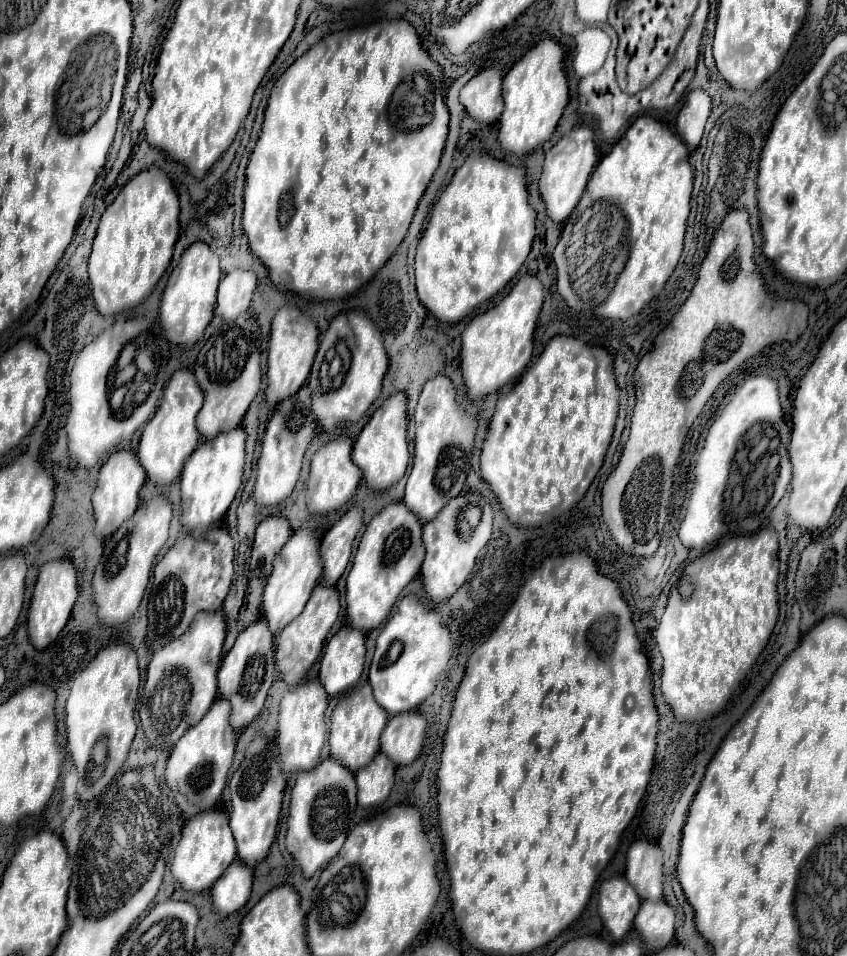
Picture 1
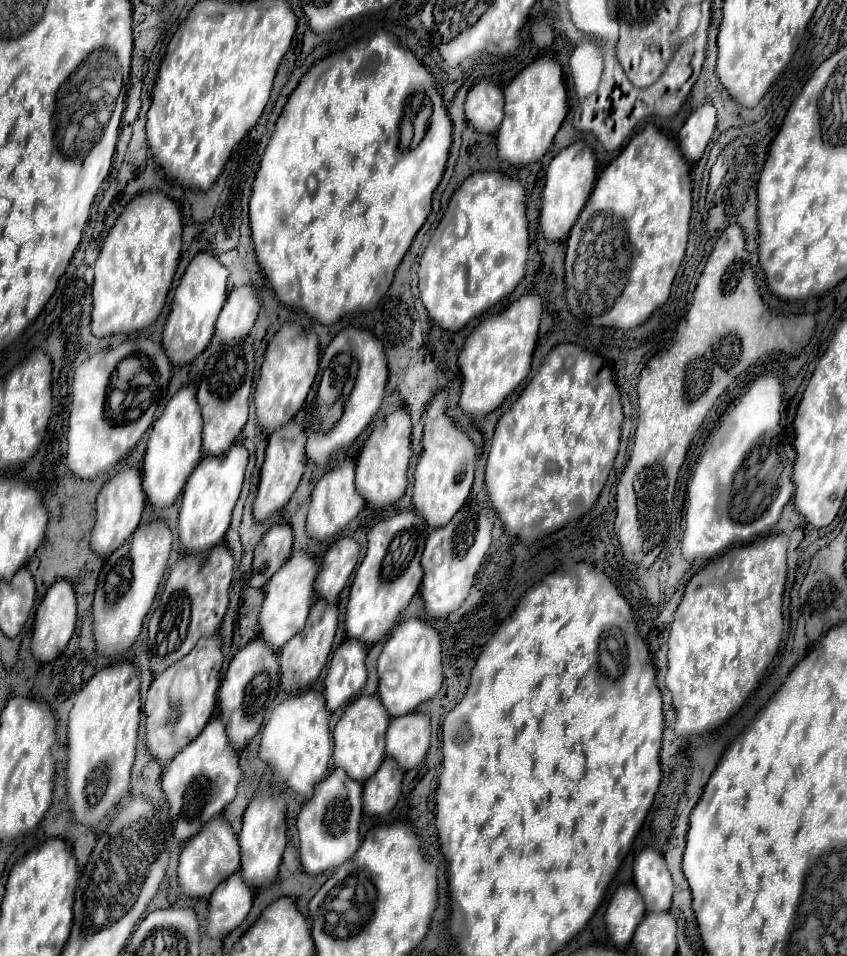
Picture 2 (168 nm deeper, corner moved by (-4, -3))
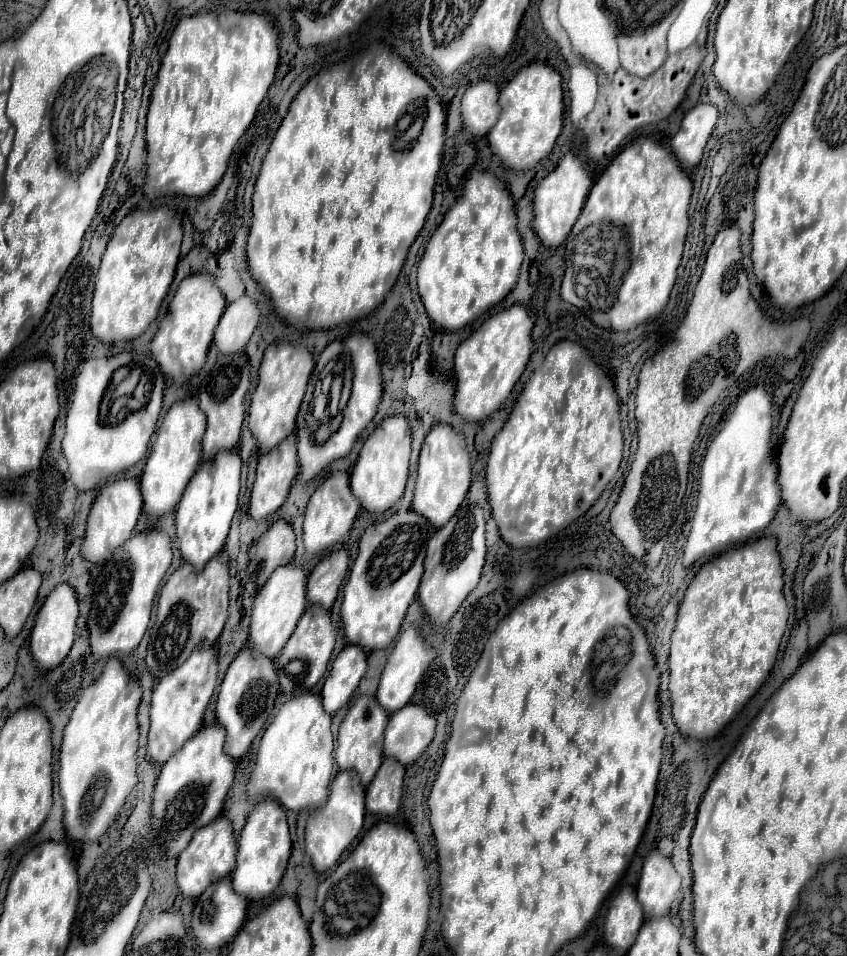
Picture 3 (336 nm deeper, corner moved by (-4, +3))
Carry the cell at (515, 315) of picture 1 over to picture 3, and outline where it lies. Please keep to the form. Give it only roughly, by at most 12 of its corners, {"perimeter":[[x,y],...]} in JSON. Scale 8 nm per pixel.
{"perimeter":[[520,305],[490,317],[454,355],[454,409],[484,421],[532,355]]}

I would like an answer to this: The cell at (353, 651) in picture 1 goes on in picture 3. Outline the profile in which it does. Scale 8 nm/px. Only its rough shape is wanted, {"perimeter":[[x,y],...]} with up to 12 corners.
{"perimeter":[[346,645],[332,663],[322,699],[334,715],[366,671],[366,651]]}

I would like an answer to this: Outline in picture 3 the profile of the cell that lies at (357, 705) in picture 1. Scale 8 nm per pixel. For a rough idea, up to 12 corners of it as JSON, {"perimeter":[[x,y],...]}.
{"perimeter":[[360,695],[336,747],[340,771],[370,785],[382,765],[388,713]]}

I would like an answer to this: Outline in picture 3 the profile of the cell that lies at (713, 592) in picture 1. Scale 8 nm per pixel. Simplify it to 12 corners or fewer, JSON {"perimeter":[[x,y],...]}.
{"perimeter":[[774,537],[700,567],[668,657],[672,719],[714,739],[788,621]]}

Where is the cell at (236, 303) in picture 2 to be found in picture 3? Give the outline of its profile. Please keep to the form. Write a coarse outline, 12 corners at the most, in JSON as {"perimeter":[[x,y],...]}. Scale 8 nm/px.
{"perimeter":[[250,297],[230,303],[214,331],[218,353],[250,341],[260,311]]}

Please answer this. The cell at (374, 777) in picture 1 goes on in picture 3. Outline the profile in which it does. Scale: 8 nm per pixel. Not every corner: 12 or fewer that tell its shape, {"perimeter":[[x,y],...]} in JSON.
{"perimeter":[[386,757],[366,789],[366,811],[396,815],[404,765]]}

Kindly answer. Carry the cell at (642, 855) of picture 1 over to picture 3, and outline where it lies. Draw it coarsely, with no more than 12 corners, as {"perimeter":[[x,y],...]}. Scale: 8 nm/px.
{"perimeter":[[652,851],[642,865],[638,903],[664,917],[680,889],[672,861]]}

